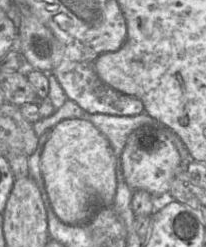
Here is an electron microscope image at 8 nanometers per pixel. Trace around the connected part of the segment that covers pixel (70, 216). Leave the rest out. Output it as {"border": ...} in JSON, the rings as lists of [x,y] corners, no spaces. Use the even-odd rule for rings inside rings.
{"border":[[[65,119],[52,130],[41,157],[41,174],[51,207],[60,221],[85,225],[99,206],[113,206],[116,158],[107,138],[87,119]]]}

